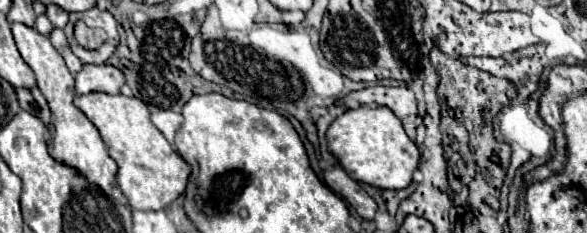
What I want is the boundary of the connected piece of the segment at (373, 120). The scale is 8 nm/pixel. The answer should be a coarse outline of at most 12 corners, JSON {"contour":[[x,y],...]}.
{"contour":[[387,106],[347,110],[329,150],[357,182],[401,190],[419,150]]}

